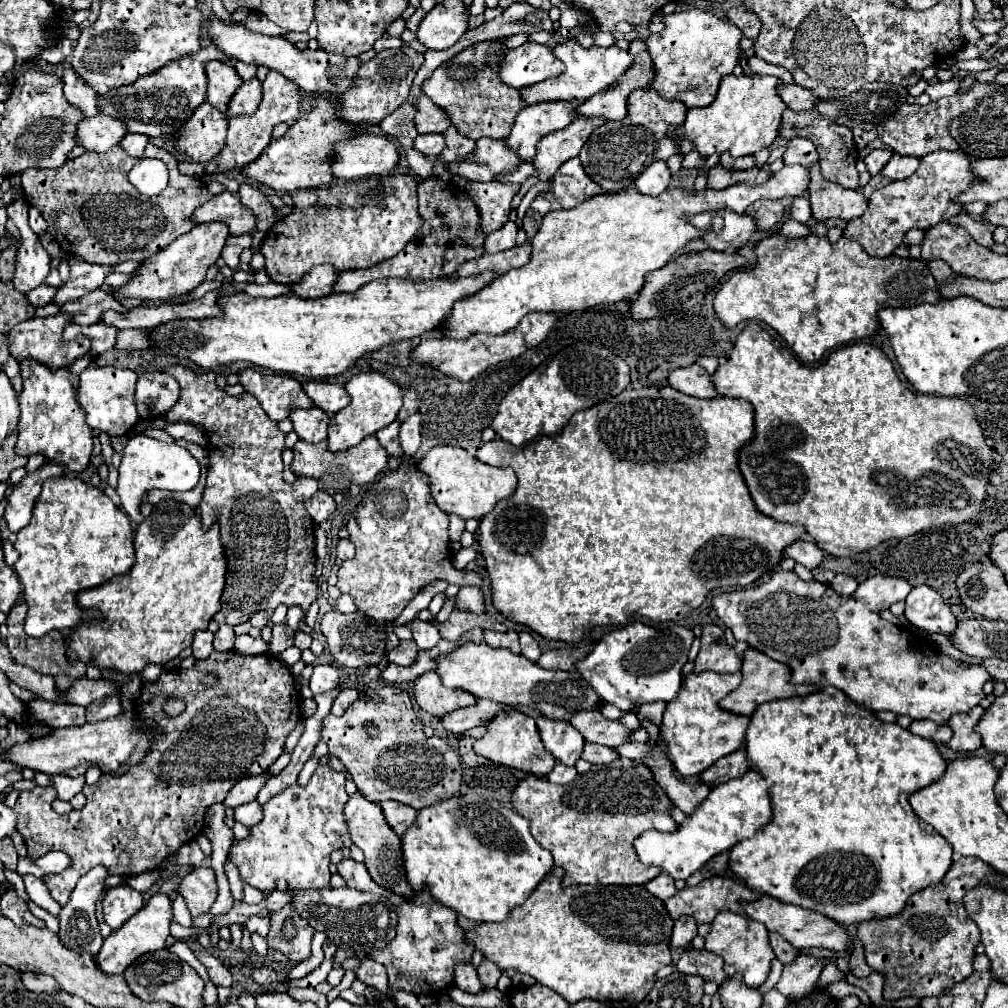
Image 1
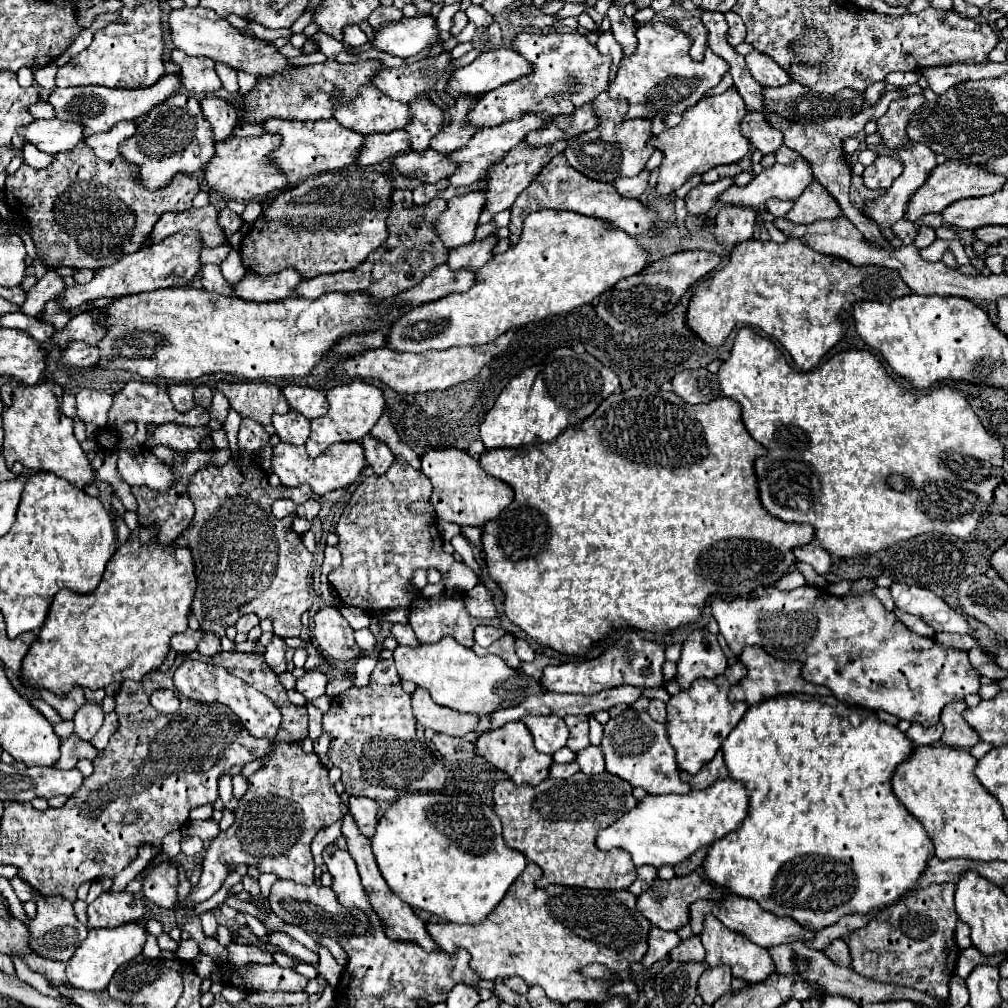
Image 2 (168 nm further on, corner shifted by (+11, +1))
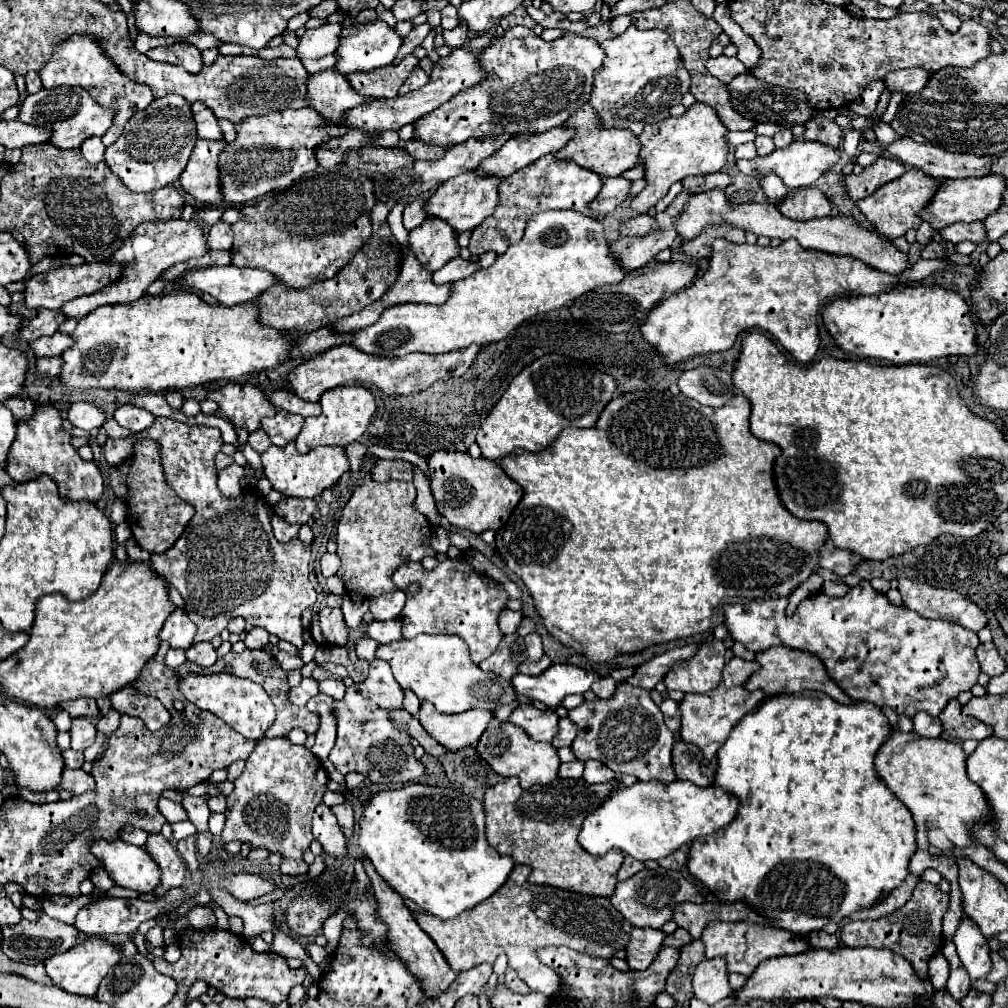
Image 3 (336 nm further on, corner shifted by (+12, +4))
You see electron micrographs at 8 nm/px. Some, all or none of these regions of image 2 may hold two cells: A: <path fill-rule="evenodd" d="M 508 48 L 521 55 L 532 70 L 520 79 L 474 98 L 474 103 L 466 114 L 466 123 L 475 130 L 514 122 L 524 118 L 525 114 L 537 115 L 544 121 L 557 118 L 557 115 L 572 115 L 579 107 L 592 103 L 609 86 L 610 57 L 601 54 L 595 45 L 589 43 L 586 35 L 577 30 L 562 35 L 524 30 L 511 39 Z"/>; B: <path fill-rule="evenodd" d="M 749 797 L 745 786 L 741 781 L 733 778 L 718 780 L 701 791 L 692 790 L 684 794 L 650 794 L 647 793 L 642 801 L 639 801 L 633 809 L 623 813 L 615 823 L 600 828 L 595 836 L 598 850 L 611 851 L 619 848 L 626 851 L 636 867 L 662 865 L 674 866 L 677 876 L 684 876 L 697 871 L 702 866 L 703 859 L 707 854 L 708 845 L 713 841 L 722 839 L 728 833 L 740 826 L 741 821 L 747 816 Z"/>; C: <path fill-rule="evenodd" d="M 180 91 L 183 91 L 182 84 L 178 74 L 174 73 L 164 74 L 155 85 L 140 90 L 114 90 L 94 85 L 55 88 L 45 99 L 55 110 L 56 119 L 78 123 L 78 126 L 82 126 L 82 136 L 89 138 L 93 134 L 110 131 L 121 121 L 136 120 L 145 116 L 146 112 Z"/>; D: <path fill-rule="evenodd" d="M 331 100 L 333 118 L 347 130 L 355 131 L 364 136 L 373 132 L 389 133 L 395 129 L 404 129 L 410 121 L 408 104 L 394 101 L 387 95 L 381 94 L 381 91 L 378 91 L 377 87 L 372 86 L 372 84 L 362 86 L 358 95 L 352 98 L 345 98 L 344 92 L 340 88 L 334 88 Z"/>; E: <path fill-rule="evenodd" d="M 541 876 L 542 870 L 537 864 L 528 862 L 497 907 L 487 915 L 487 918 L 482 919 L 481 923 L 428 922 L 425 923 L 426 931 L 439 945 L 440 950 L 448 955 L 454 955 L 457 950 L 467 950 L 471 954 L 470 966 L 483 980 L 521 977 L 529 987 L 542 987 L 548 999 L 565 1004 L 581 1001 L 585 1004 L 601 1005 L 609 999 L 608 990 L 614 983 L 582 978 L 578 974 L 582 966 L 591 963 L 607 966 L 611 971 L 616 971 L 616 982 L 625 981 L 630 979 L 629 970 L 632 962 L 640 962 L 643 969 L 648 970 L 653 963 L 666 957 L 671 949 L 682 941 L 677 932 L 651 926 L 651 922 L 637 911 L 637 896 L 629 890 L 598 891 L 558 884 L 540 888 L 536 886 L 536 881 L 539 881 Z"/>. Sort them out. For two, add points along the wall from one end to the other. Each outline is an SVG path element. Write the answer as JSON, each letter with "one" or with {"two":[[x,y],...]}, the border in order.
{"A":"one","B":{"two":[[707,848],[699,848],[674,866]]},"C":"one","D":"one","E":{"two":[[652,926],[648,930],[645,952],[640,961]]}}

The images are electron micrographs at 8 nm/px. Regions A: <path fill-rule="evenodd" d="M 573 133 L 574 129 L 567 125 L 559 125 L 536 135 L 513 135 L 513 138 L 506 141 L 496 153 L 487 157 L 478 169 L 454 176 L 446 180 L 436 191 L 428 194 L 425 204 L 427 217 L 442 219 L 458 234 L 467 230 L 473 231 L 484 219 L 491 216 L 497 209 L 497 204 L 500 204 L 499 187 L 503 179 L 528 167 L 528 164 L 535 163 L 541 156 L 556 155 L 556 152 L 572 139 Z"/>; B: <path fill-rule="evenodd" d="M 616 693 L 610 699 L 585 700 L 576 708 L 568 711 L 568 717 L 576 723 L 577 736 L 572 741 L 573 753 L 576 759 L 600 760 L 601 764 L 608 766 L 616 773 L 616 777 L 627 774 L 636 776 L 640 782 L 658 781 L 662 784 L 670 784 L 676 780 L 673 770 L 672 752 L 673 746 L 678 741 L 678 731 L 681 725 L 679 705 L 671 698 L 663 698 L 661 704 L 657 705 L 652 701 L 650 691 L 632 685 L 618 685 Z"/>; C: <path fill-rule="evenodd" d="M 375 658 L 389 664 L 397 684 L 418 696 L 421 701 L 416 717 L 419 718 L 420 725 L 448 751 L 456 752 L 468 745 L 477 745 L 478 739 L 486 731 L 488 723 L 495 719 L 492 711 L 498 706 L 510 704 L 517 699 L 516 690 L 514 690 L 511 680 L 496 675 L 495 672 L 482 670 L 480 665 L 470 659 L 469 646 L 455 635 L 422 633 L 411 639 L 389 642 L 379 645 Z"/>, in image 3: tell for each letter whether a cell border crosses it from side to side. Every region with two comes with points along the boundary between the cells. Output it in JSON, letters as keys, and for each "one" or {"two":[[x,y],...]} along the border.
{"A":{"two":[[478,169],[482,174],[498,175],[502,179]]},"B":{"two":[[659,705],[663,721],[677,733]]},"C":{"two":[[421,700],[427,699],[439,711],[446,713],[459,713],[470,708],[491,711]]}}

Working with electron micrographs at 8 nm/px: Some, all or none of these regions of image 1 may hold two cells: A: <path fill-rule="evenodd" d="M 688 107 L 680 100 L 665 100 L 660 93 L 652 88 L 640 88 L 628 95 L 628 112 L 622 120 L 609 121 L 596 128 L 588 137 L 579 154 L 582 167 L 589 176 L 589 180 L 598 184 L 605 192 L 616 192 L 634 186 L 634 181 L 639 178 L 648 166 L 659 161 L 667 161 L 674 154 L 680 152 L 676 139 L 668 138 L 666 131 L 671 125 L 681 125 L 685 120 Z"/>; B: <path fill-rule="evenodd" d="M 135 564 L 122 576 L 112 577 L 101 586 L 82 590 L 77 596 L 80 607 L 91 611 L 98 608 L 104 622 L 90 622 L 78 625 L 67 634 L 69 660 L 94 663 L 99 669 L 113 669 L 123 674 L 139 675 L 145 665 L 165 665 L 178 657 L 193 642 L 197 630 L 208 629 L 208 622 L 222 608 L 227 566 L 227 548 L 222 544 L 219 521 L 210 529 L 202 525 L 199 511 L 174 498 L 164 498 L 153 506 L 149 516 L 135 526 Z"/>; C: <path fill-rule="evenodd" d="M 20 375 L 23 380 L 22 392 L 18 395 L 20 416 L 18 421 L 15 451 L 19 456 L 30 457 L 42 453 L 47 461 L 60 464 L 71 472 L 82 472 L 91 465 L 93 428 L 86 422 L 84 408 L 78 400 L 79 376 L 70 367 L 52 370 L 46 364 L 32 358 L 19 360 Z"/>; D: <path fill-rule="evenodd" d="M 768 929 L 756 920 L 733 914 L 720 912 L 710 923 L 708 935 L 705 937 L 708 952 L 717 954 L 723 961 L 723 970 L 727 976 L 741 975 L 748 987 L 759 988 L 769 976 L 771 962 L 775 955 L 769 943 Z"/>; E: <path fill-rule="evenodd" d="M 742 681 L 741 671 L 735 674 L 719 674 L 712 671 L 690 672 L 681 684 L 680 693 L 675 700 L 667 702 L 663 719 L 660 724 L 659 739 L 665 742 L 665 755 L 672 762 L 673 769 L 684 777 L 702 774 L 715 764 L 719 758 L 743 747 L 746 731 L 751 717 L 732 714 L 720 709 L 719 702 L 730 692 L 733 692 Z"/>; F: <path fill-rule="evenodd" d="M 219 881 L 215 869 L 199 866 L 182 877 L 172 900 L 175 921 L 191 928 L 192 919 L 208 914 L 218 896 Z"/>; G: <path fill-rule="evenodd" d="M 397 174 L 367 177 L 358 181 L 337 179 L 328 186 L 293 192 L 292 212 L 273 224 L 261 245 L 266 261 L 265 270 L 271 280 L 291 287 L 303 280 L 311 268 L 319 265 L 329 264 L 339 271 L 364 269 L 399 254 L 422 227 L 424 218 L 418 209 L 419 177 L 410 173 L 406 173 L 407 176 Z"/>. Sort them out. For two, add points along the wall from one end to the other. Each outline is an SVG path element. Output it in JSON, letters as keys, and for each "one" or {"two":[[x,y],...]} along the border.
{"A":"one","B":"one","C":"one","D":"one","E":"one","F":{"two":[[177,893],[183,898],[192,918]]},"G":"one"}

